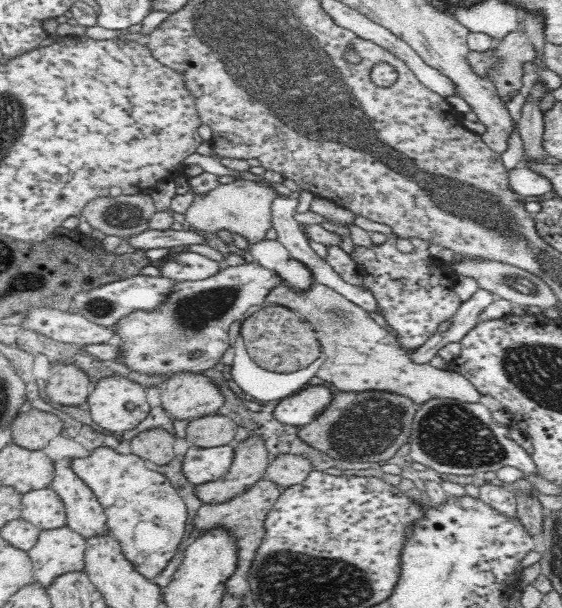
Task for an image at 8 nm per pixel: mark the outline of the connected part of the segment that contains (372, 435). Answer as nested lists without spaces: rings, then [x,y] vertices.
[[[341,391],[334,395],[331,404],[313,422],[299,427],[299,438],[335,460],[383,464],[408,442],[417,408],[419,405],[396,392]]]

